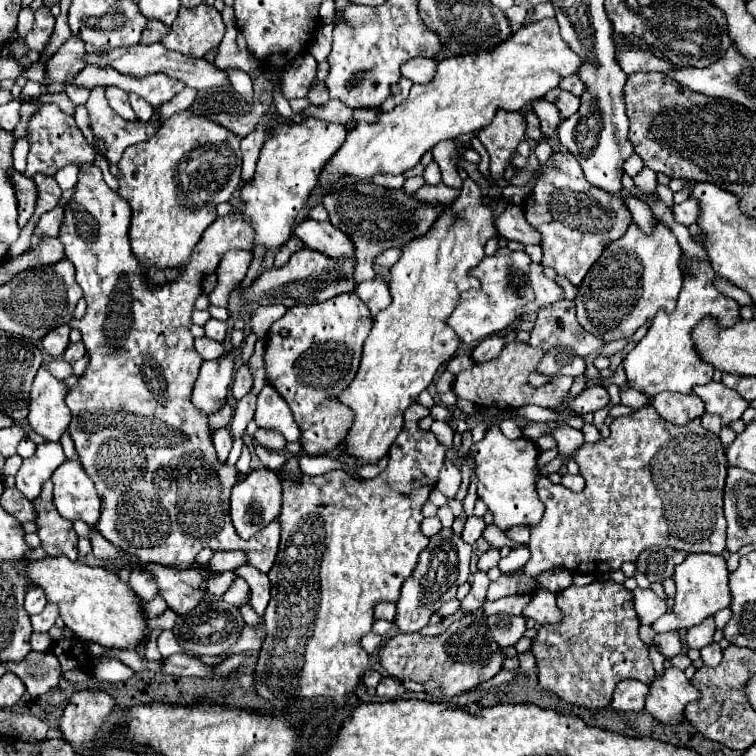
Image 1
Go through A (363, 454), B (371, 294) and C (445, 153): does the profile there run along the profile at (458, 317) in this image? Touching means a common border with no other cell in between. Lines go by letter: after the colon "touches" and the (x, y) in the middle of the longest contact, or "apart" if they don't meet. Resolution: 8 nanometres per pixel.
A: touches (459, 298)
B: apart
C: apart

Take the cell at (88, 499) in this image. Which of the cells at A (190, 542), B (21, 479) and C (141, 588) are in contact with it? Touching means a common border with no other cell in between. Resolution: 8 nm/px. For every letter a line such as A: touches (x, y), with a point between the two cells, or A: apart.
A: touches (95, 489)
B: touches (57, 468)
C: apart

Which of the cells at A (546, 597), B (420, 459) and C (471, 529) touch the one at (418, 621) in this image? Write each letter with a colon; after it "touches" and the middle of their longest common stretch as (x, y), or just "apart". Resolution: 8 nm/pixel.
A: apart
B: touches (412, 572)
C: touches (464, 541)

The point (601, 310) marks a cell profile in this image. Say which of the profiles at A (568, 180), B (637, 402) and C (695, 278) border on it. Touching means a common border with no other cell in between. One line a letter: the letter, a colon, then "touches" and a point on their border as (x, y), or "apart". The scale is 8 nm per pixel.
A: touches (602, 252)
B: apart
C: touches (675, 304)

